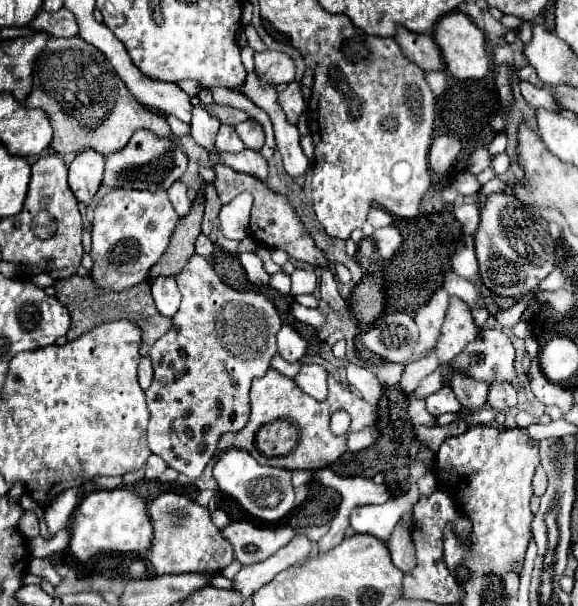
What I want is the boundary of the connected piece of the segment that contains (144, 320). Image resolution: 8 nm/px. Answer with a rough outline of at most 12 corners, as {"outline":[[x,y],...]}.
{"outline":[[90,276],[54,284],[70,310],[76,340],[104,322],[142,328],[140,356],[172,328],[156,310],[150,284],[112,294]]}

